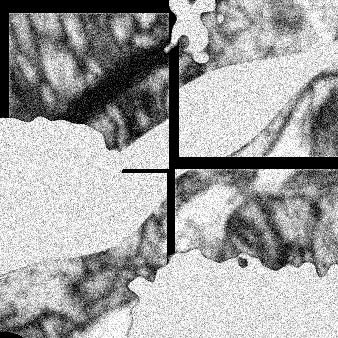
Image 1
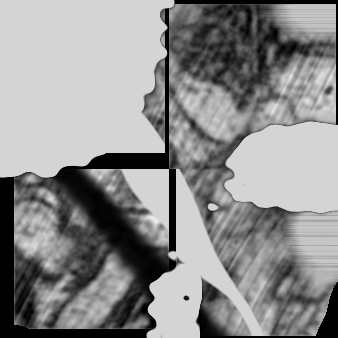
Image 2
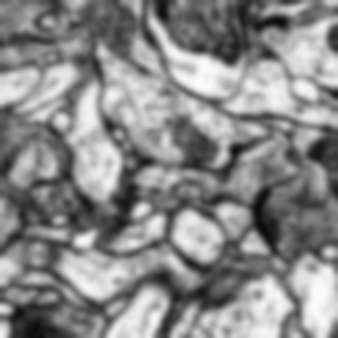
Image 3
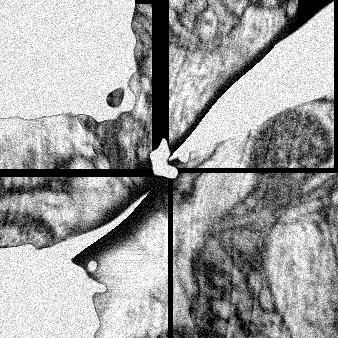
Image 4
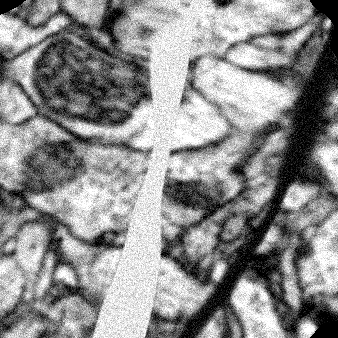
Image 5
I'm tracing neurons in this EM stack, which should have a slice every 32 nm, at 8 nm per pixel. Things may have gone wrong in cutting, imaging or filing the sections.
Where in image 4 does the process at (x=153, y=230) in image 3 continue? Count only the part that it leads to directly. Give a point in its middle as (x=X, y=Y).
(x=103, y=189)

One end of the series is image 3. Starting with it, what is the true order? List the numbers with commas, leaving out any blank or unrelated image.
3, 5, 2, 1, 4

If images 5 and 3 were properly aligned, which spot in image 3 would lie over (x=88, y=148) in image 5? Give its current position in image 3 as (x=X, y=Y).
(x=141, y=36)

